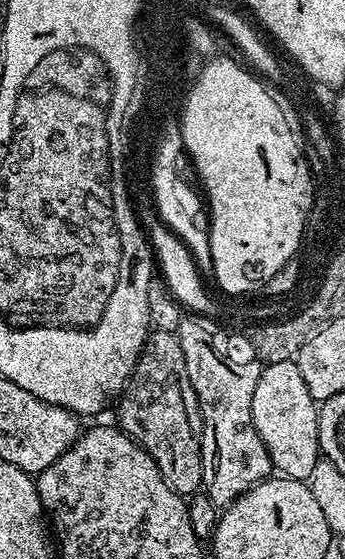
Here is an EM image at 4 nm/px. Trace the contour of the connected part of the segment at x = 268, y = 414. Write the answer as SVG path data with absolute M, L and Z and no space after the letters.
M286 359L266 364L257 377L257 389L253 389L253 425L271 458L271 466L280 476L288 479L310 480L313 469L321 458L319 450L319 407L317 401L305 389L305 377L301 377L298 362Z

